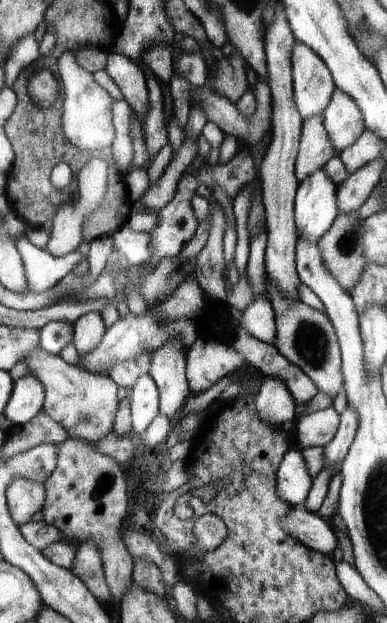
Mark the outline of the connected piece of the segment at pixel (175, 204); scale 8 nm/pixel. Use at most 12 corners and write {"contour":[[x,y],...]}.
{"contour":[[192,170],[173,200],[157,212],[153,258],[179,255],[197,230],[191,198],[197,190]]}

